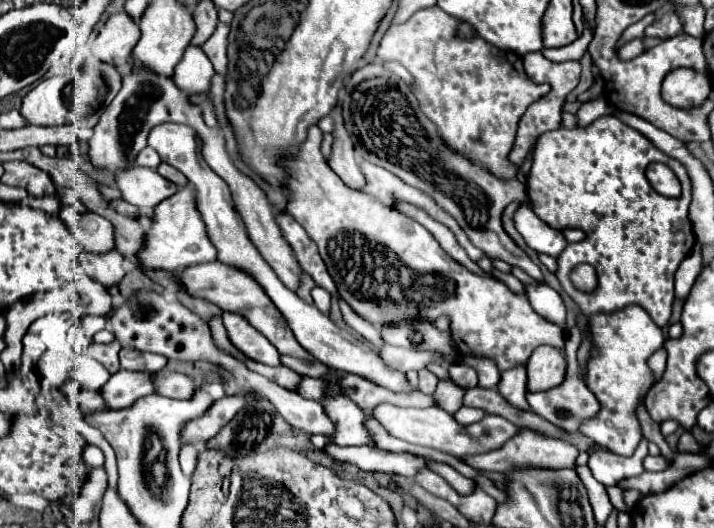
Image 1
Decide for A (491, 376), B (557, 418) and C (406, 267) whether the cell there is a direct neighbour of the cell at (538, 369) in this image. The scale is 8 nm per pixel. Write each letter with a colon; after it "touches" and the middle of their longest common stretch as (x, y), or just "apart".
A: apart
B: touches (558, 384)
C: touches (543, 344)

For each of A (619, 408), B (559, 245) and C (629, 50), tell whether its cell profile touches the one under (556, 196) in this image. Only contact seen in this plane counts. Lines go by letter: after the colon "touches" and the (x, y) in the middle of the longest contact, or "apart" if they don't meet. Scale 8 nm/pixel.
A: touches (625, 307)
B: touches (541, 219)
C: apart

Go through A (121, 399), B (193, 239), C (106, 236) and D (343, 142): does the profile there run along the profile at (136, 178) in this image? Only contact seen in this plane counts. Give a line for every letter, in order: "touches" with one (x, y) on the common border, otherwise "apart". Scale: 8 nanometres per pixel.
A: apart
B: touches (165, 199)
C: apart
D: apart

